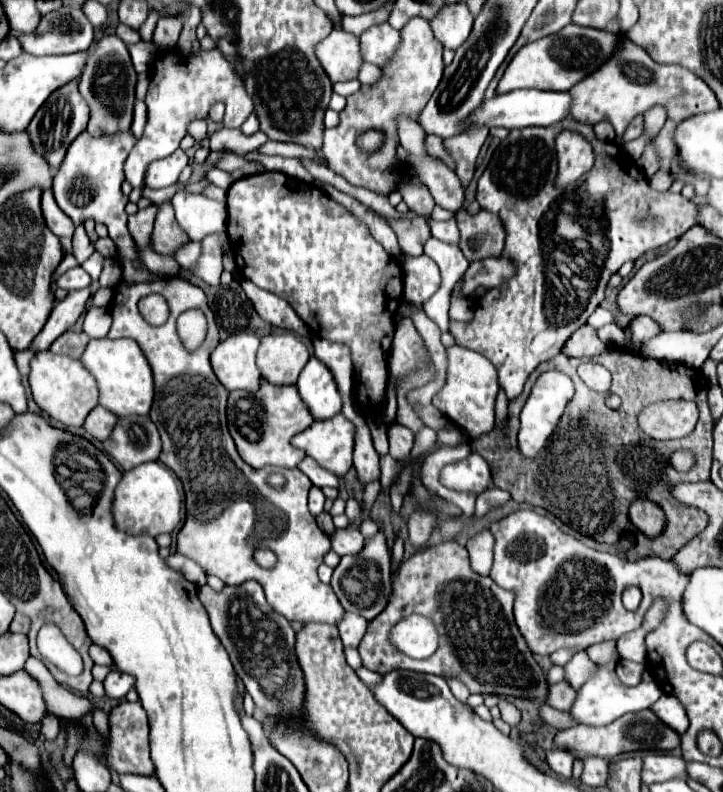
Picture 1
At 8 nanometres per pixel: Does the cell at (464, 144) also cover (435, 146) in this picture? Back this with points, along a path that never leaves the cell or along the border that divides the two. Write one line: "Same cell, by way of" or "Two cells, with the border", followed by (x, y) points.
Two cells, with the border (443, 141), (445, 149), (449, 152), (449, 157), (451, 157), (451, 159), (453, 159), (454, 162), (456, 162), (456, 169), (454, 171)

